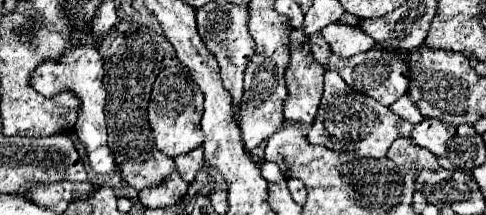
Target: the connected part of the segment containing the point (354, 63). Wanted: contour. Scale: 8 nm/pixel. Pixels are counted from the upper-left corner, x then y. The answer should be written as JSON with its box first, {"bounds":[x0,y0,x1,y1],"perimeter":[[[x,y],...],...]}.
{"bounds":[327,50,409,106],"perimeter":[[[369,50],[369,52],[353,56],[353,58],[339,58],[333,54],[327,62],[327,68],[339,72],[339,76],[347,82],[347,86],[375,98],[383,106],[391,106],[395,100],[399,100],[407,92],[407,84],[409,84],[407,58],[393,56],[387,50]]]}

